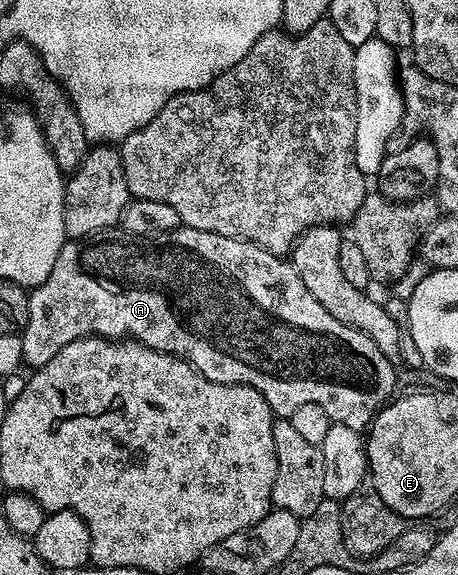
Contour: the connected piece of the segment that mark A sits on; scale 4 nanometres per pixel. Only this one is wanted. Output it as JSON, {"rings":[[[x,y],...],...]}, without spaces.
{"rings":[[[184,225],[177,227],[174,231],[151,236],[127,235],[120,230],[110,229],[104,233],[86,235],[83,239],[66,241],[63,249],[59,249],[59,257],[55,257],[55,265],[51,273],[47,273],[47,277],[40,280],[34,287],[37,288],[29,291],[27,321],[19,332],[23,341],[24,366],[29,369],[47,365],[47,361],[51,361],[51,357],[55,357],[55,353],[59,353],[63,345],[71,345],[71,341],[86,339],[88,335],[99,335],[103,339],[128,337],[156,351],[187,360],[196,371],[203,373],[203,377],[211,381],[235,385],[245,383],[253,387],[259,393],[263,393],[274,416],[288,417],[295,413],[295,409],[299,409],[299,405],[314,403],[323,409],[323,413],[327,413],[327,417],[332,422],[342,423],[347,425],[347,429],[355,429],[359,432],[364,432],[368,428],[378,411],[390,402],[394,394],[393,386],[397,383],[397,375],[393,372],[394,364],[387,357],[383,357],[383,353],[379,353],[375,341],[343,325],[343,321],[335,321],[335,317],[331,317],[331,313],[327,313],[327,309],[323,309],[323,305],[315,301],[315,296],[307,290],[307,285],[299,281],[299,273],[295,273],[292,262],[286,261],[280,255],[272,255],[267,249],[249,243],[245,239],[223,237],[219,233],[207,233]]]}

